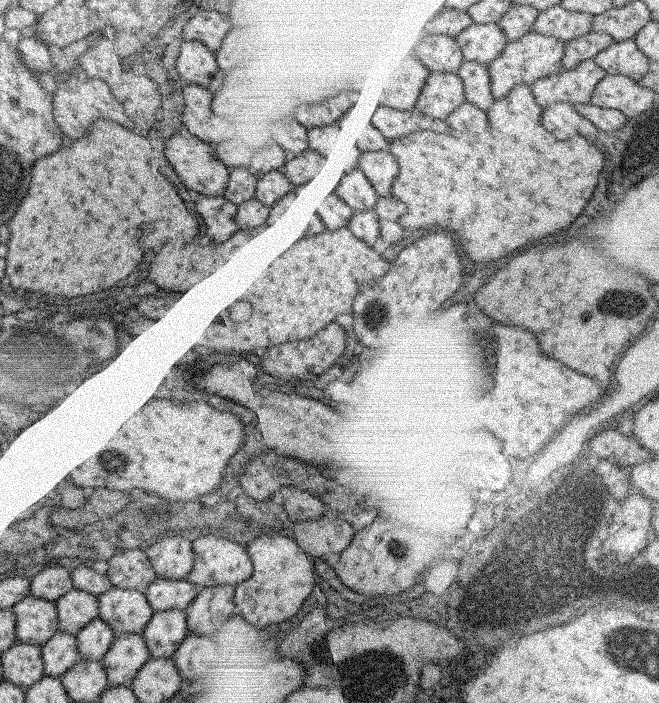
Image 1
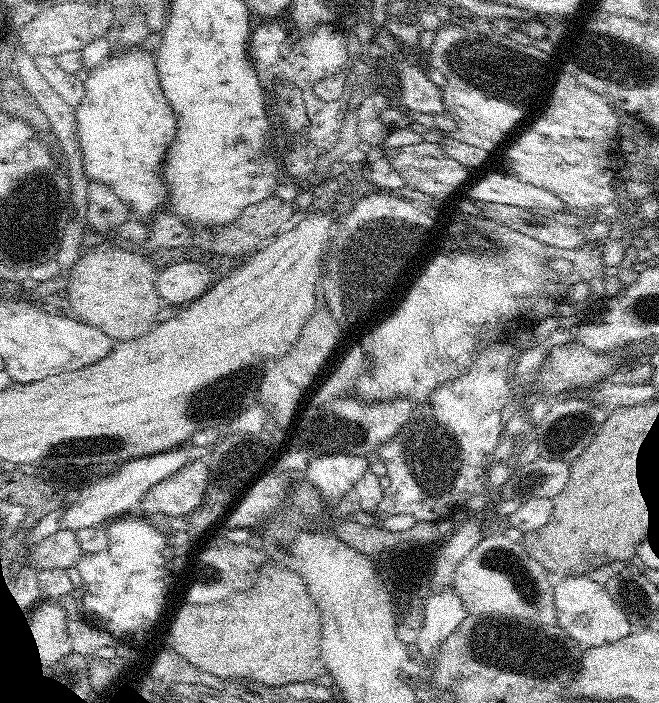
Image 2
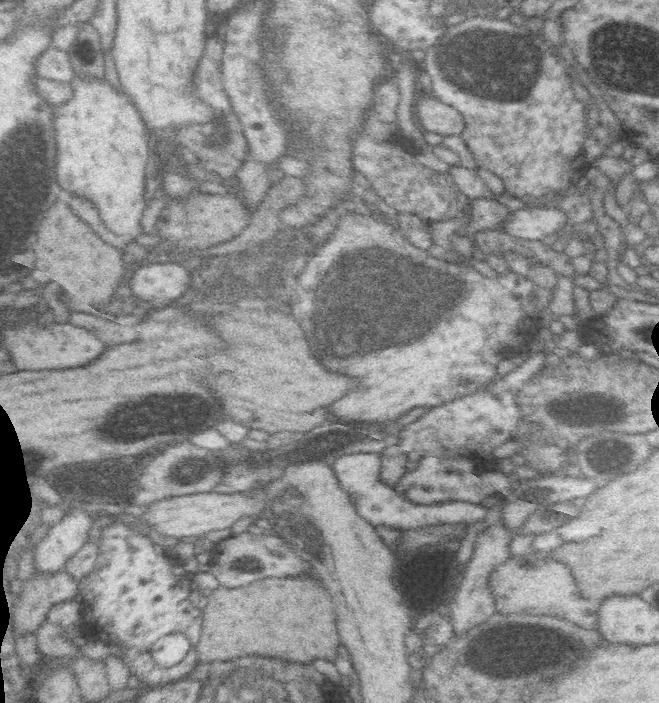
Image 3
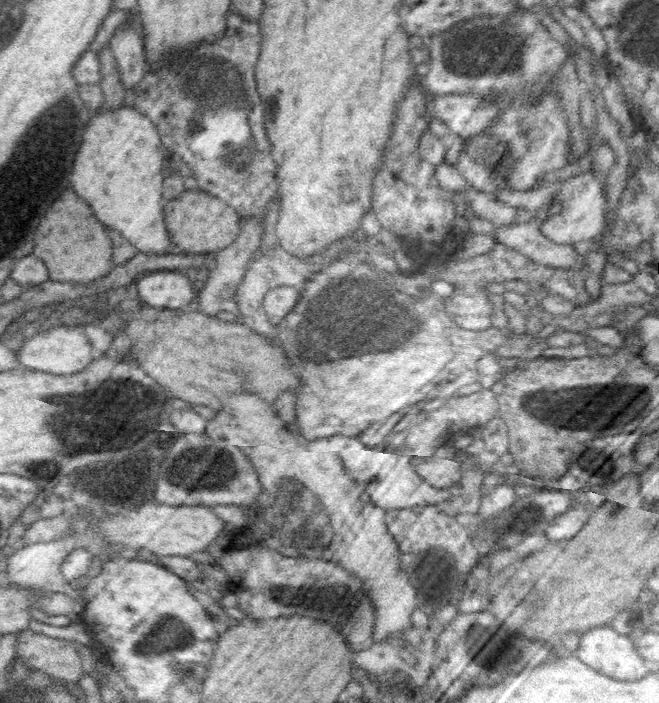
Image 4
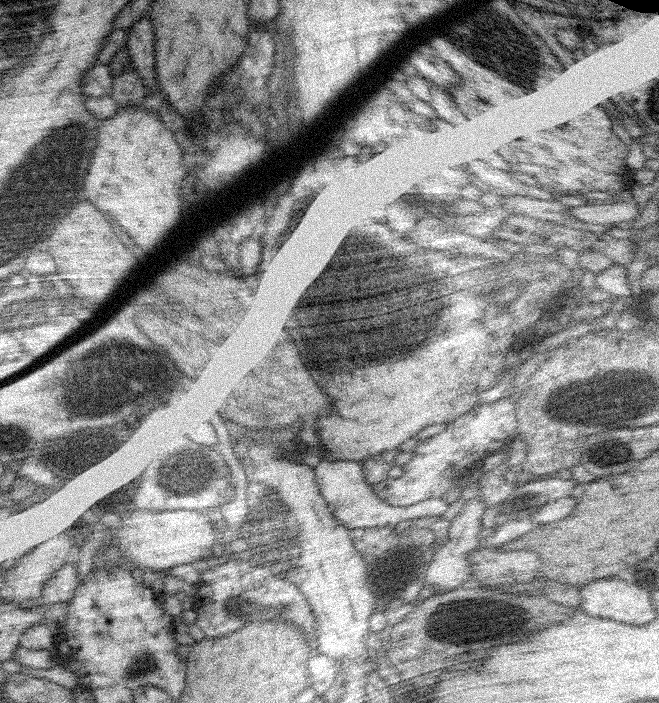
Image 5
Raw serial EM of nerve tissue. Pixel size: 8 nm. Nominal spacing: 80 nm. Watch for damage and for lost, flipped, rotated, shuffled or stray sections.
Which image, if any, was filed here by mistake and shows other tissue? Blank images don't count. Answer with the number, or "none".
1

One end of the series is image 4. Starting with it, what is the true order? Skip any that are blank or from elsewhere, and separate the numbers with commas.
4, 5, 3, 2

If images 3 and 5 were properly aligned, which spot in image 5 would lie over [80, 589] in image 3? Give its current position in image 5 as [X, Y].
[57, 608]

